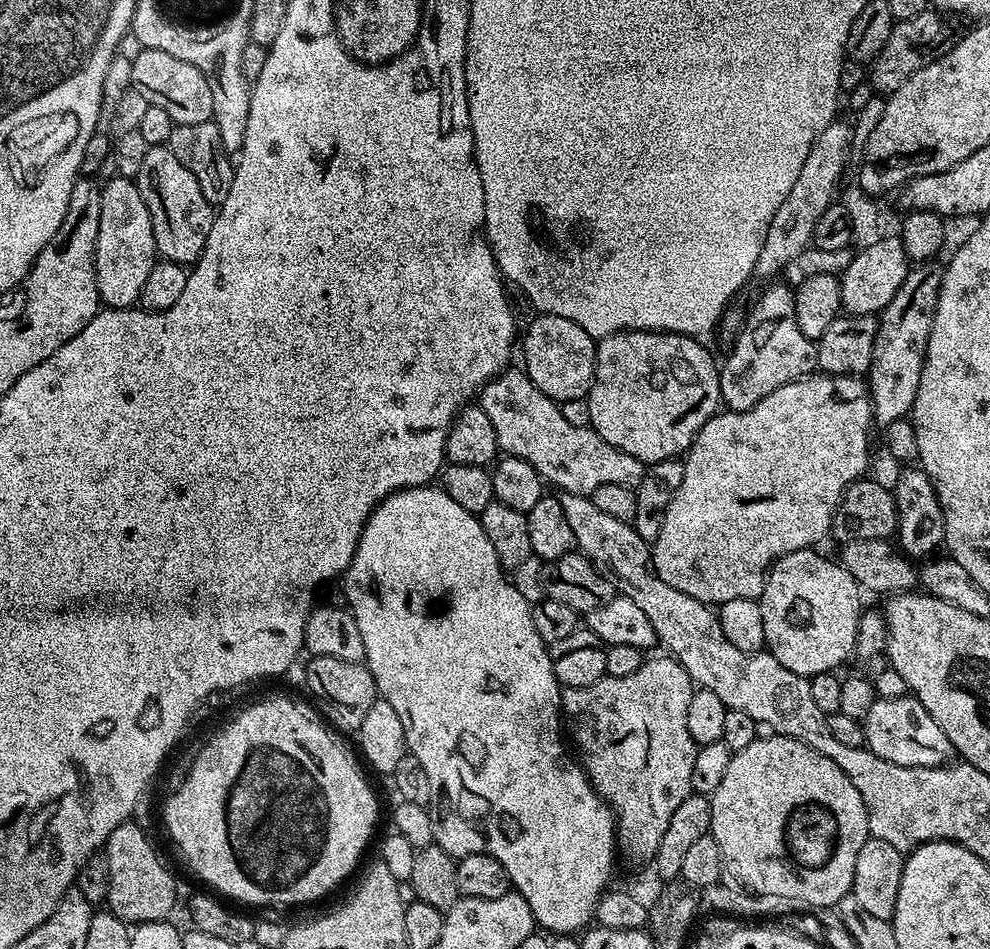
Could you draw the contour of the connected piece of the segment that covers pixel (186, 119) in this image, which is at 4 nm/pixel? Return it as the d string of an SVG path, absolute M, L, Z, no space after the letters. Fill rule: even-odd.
M140 48L131 57L132 83L134 92L144 99L145 105L153 104L170 114L173 125L206 122L212 119L214 110L214 94L210 94L210 82L190 62L182 62L182 58L174 58L174 54L166 54L166 50Z

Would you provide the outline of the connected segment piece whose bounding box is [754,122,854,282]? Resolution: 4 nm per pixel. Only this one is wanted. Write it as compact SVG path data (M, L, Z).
M833 122L816 136L814 146L810 146L810 154L806 154L806 163L794 182L790 194L778 206L774 218L770 218L770 230L766 230L766 242L762 242L762 251L758 254L758 262L754 273L755 279L771 281L783 273L785 266L802 250L812 247L814 226L818 226L818 218L826 214L826 210L837 199L836 183L844 176L844 167L848 164L848 155L854 152L852 147L853 125L846 122Z

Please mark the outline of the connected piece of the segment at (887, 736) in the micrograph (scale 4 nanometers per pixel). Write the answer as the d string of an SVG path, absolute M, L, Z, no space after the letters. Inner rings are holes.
M911 694L878 698L874 702L874 706L870 706L870 714L868 719L863 721L863 726L868 751L886 762L894 762L894 766L939 768L947 765L953 759L954 749L950 738L946 738L946 734L942 734L942 726L938 726L938 722L934 722L934 718L930 718L926 706L922 706L922 702L918 702L916 697Z

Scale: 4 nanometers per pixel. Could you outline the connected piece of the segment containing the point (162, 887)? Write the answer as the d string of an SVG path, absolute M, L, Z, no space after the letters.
M135 822L118 826L118 830L110 834L102 855L108 867L106 904L118 919L135 926L171 917L171 912L176 908L176 880L171 870L164 865L163 858L156 853L151 838Z

